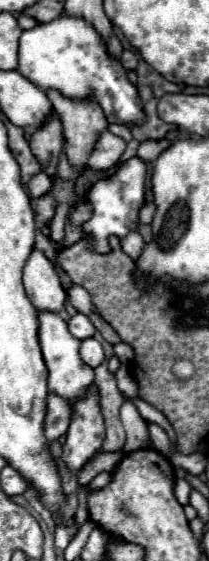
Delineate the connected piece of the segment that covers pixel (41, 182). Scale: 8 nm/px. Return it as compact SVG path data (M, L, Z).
M44 171L36 173L36 175L28 181L28 191L30 191L32 197L42 197L44 193L50 191L50 187L52 187L52 179L50 179Z

